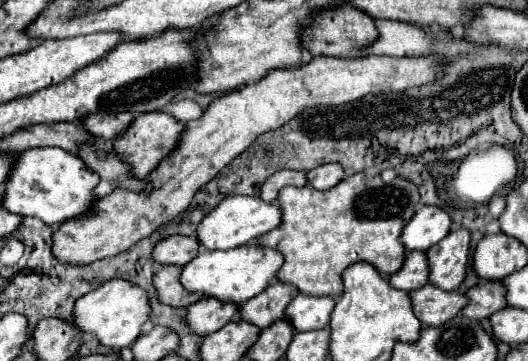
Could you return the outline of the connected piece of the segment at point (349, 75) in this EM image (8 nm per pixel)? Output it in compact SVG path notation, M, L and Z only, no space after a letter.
M316 56L312 58L312 62L308 62L306 66L300 66L296 70L272 70L268 72L260 82L256 84L248 84L244 88L226 92L218 98L214 98L214 102L206 108L206 112L194 120L188 122L178 148L174 148L168 158L164 158L154 172L150 172L146 176L146 188L144 192L132 192L126 188L114 188L112 194L102 196L96 200L96 208L92 208L88 214L76 218L76 220L68 220L66 224L62 224L52 238L52 250L54 256L58 260L64 260L66 264L90 264L94 260L100 258L108 258L108 256L116 256L124 250L128 250L130 246L134 246L138 240L146 238L148 234L152 234L154 230L158 230L160 226L168 224L172 218L176 218L180 212L184 212L188 208L188 204L192 202L194 194L206 184L210 182L226 164L230 164L240 152L244 152L260 134L280 128L280 124L286 124L288 120L292 120L292 116L296 116L296 112L302 112L304 108L312 106L312 104L324 104L324 106L336 106L336 104L344 104L344 102L352 102L358 100L360 96L366 94L380 94L380 92L402 92L404 88L416 86L416 84L426 84L428 80L436 80L436 72L440 72L440 60L436 60L436 56L420 56L420 58L388 58L388 56L366 56L366 58L334 58L334 56Z

